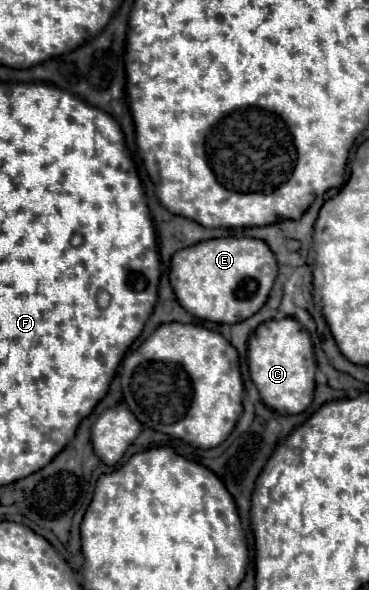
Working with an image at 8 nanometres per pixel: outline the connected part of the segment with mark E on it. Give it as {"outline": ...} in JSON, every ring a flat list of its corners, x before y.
{"outline":[[222,237,200,241,172,257,170,283,180,305,194,317,214,323,238,323,254,315,268,299,278,275,270,247,260,239]]}

